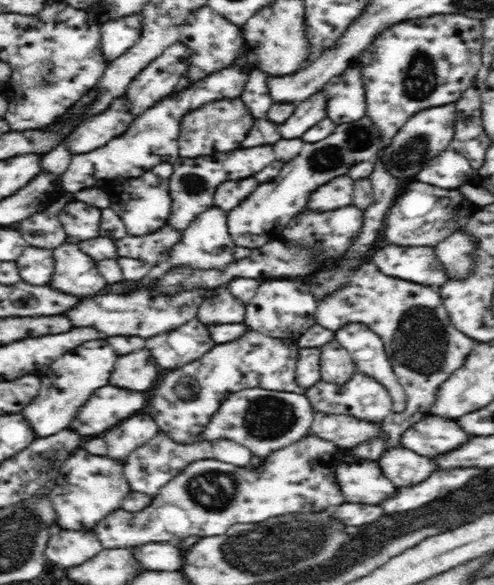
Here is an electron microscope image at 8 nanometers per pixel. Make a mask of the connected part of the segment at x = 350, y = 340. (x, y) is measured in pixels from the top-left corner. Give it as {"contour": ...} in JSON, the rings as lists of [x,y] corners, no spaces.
{"contour":[[[348,323],[336,332],[336,340],[352,354],[356,372],[364,372],[376,378],[390,393],[394,412],[406,408],[406,394],[398,378],[392,374],[393,368],[386,360],[382,340],[364,323]]]}

